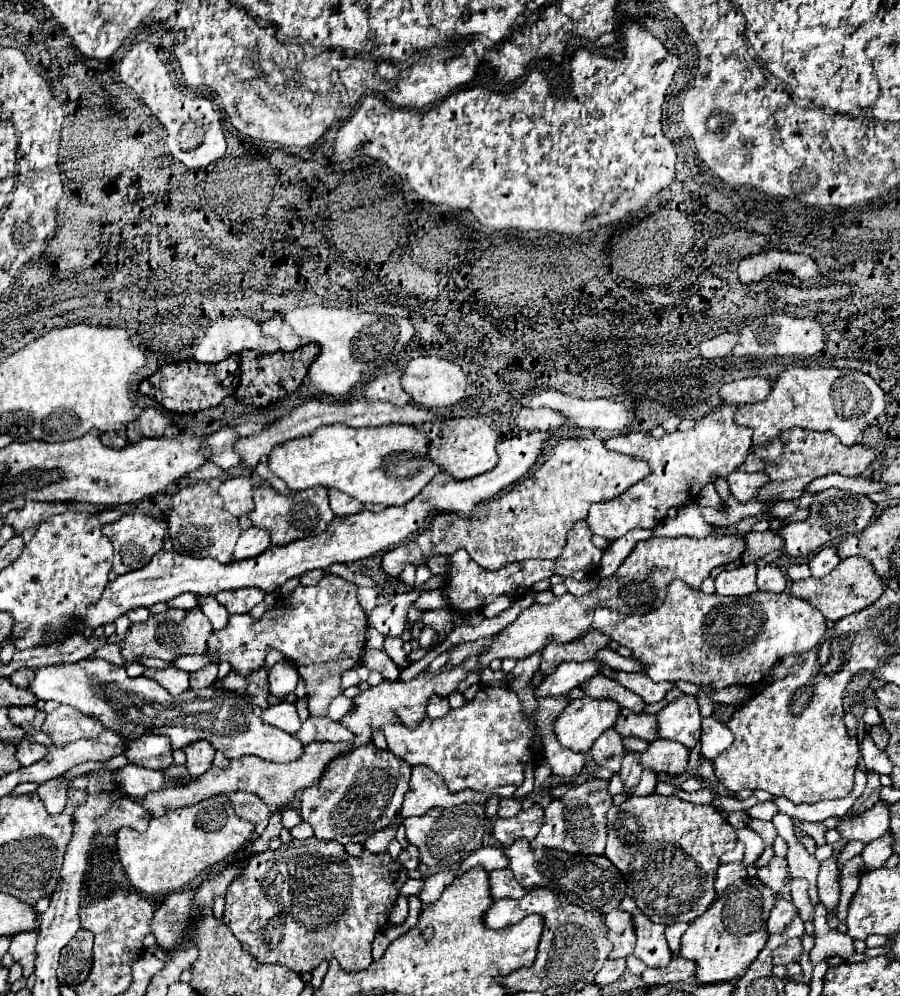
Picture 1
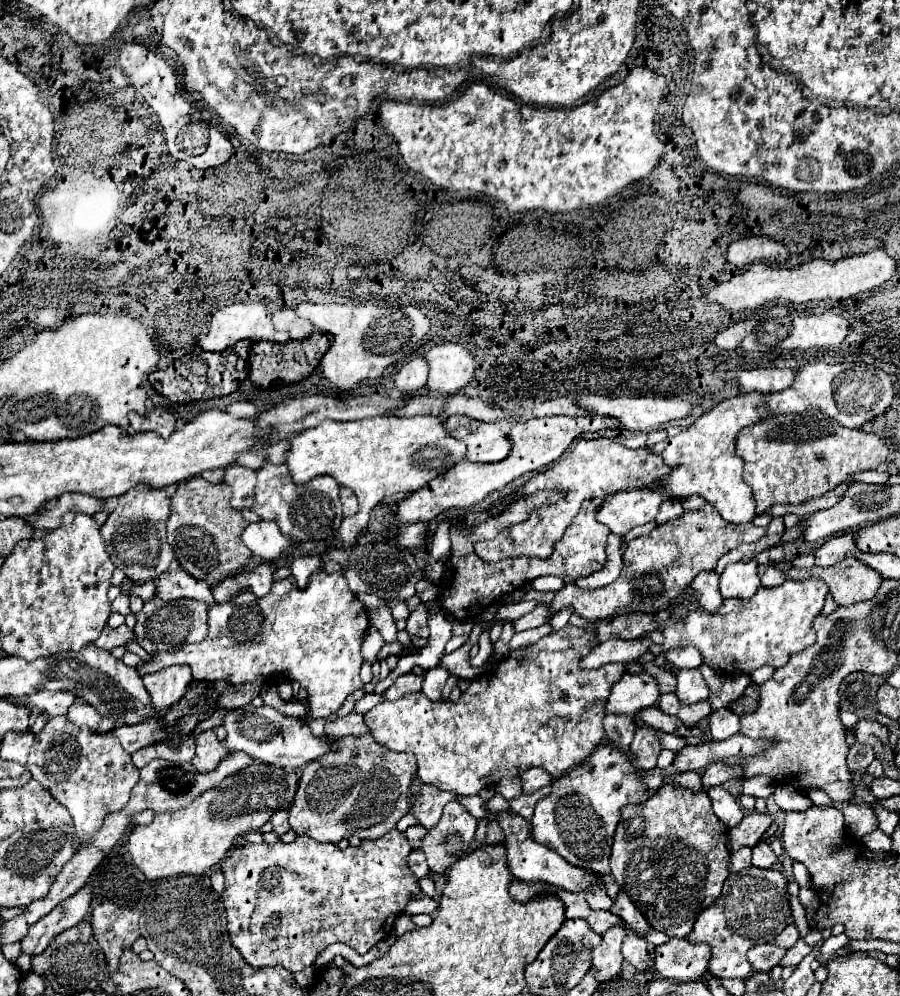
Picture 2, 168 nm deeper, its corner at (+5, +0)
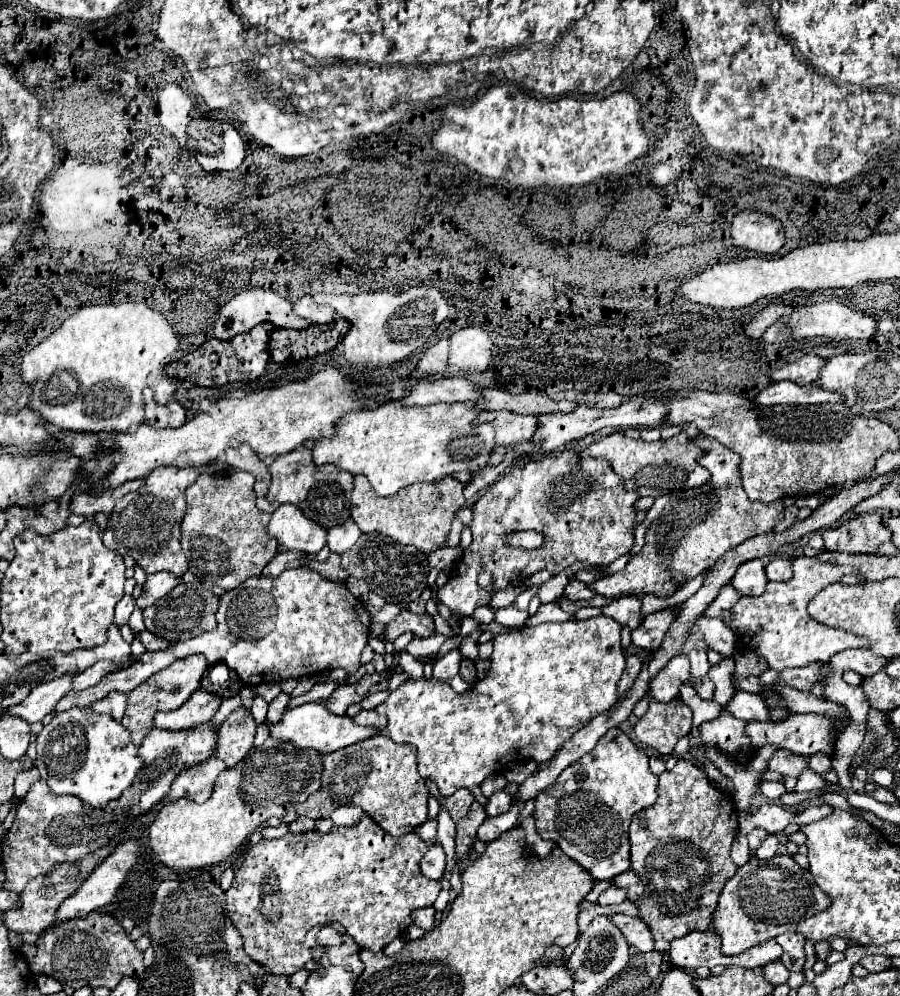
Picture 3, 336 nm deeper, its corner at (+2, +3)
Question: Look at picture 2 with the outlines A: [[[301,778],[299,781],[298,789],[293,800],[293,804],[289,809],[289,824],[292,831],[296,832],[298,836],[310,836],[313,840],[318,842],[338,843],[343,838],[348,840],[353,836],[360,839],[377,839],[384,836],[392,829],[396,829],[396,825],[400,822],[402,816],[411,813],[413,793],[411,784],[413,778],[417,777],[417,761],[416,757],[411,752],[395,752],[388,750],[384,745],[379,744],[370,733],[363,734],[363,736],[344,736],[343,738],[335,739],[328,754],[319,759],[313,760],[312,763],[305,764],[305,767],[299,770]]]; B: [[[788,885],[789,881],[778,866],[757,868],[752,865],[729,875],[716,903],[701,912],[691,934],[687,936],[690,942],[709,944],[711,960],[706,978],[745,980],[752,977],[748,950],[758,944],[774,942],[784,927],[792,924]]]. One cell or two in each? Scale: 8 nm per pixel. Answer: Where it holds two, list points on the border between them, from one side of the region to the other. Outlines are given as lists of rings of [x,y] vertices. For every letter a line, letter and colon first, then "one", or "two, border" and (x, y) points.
A: one
B: one

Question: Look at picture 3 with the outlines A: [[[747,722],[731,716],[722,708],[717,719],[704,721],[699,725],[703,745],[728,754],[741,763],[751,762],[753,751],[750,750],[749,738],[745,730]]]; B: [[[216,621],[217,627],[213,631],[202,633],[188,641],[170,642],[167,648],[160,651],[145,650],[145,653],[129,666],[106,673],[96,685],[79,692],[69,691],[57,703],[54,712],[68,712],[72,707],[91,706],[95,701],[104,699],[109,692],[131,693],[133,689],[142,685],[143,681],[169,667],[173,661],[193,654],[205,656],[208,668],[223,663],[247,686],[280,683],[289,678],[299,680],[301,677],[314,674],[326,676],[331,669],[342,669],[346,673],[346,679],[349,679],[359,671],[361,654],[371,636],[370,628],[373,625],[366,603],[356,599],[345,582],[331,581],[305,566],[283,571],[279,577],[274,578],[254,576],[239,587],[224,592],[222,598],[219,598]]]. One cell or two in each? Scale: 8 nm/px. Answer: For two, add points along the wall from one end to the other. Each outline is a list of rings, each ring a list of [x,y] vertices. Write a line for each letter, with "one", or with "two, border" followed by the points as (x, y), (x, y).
A: one
B: one

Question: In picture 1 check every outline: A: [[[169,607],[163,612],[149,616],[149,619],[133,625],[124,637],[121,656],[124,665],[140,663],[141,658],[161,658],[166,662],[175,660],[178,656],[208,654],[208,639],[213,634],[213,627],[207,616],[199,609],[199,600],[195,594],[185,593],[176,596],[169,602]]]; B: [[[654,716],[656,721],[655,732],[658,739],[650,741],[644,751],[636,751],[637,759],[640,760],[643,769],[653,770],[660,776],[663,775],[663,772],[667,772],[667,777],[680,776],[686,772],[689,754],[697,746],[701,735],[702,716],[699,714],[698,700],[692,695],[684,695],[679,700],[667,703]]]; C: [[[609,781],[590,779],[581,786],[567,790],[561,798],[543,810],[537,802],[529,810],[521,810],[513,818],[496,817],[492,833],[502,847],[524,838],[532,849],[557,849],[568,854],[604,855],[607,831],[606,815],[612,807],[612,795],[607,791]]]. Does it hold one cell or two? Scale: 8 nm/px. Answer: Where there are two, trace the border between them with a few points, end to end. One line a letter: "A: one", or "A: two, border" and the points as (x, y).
A: two, border (168, 608), (192, 608), (196, 606), (198, 608)
B: two, border (658, 739), (665, 738), (678, 741), (690, 752)
C: two, border (544, 810), (538, 832), (531, 841)

